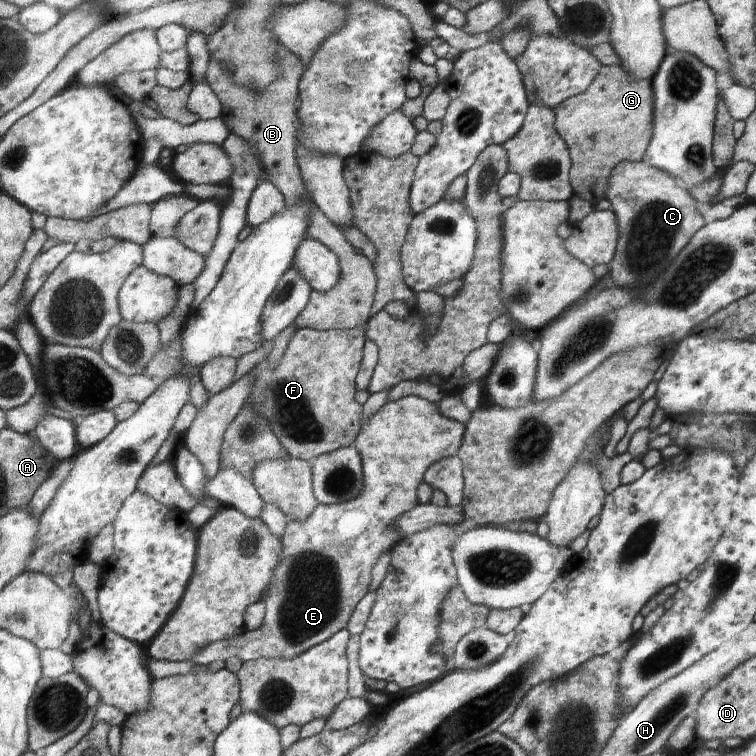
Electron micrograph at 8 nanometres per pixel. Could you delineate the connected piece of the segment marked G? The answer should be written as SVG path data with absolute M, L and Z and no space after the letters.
M606 65L586 91L570 99L563 99L554 111L555 128L560 136L564 136L564 140L568 140L568 144L572 144L571 160L576 160L576 168L572 168L572 188L576 196L587 200L594 207L607 195L609 180L616 166L624 161L636 162L646 159L655 122L655 91L652 81L634 80L631 72L622 68L622 65Z

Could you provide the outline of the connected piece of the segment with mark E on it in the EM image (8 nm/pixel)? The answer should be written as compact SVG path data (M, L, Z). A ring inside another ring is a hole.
M408 395L384 404L375 414L368 418L364 432L356 437L354 448L362 454L363 474L365 477L364 492L350 502L342 504L319 504L310 519L304 522L292 522L288 519L283 541L283 554L279 566L275 568L275 576L271 586L263 596L266 605L266 618L258 630L233 636L207 644L198 655L191 660L196 666L207 666L214 660L228 660L232 656L242 662L258 660L259 658L275 658L276 660L294 660L303 655L309 648L323 643L338 631L342 631L350 622L351 614L362 602L370 578L372 568L378 558L399 542L400 536L394 528L396 520L405 512L411 511L419 502L418 490L423 476L435 462L456 455L463 446L467 427L456 420L442 415L438 404L415 395Z

